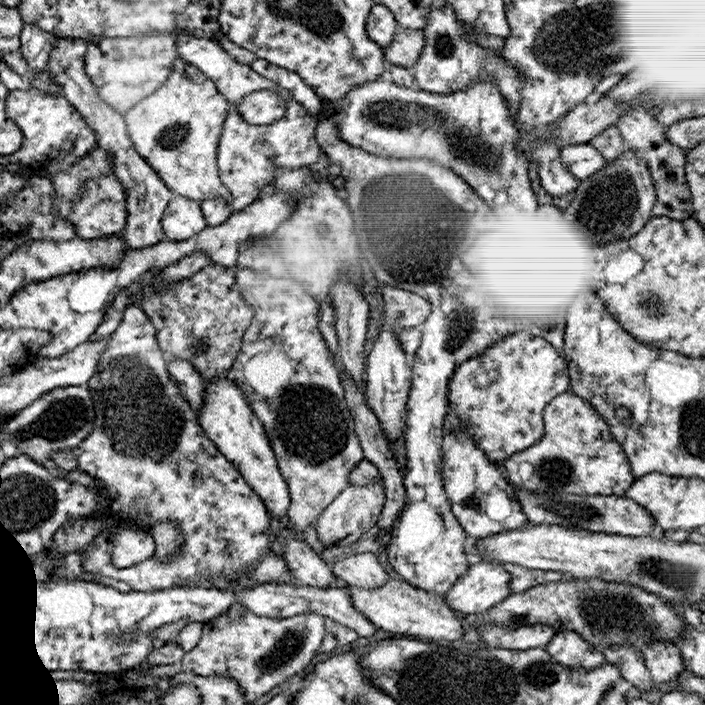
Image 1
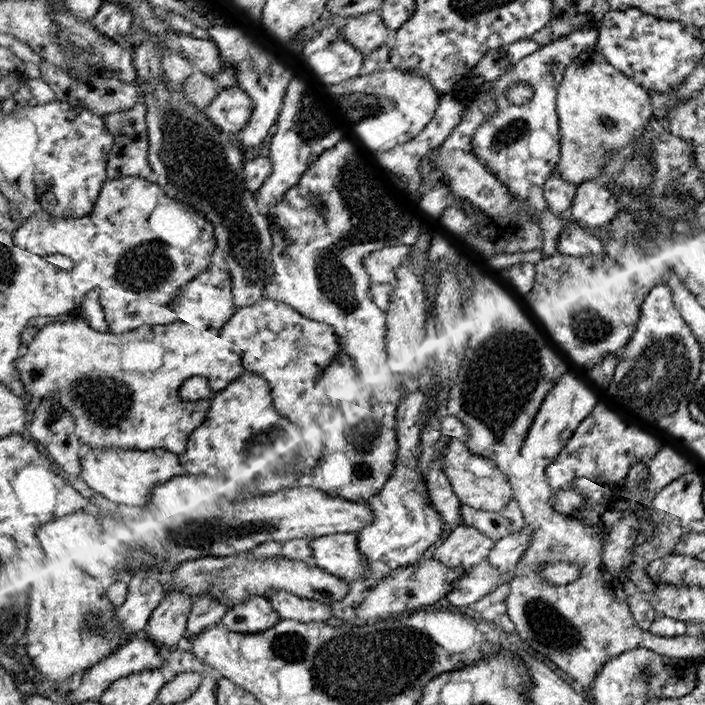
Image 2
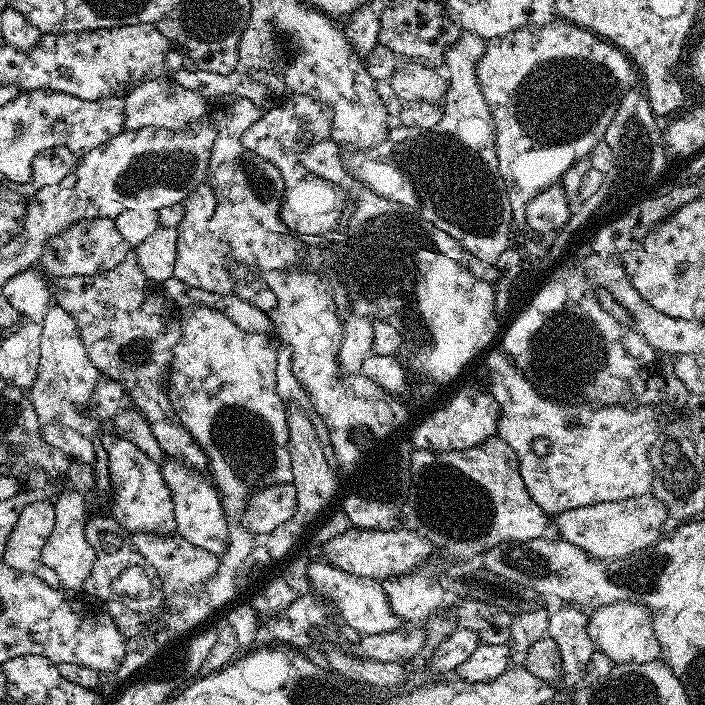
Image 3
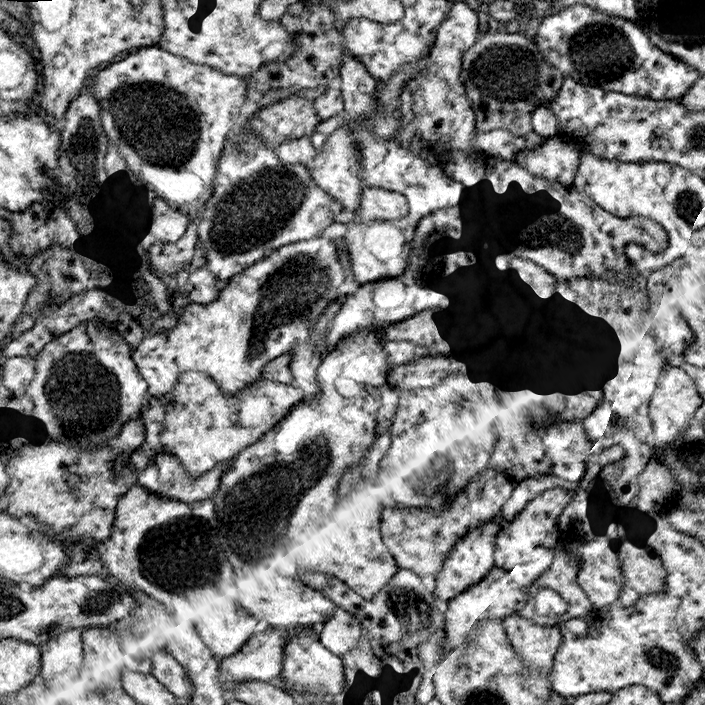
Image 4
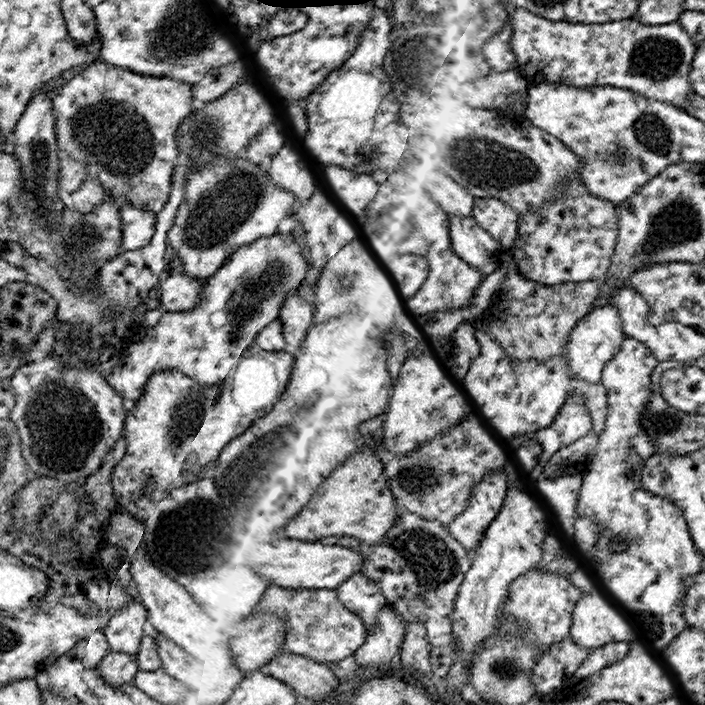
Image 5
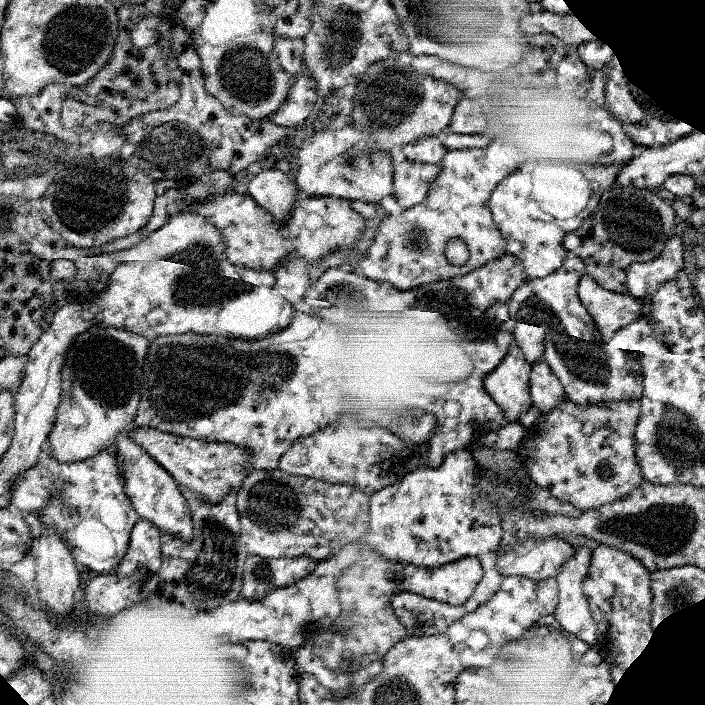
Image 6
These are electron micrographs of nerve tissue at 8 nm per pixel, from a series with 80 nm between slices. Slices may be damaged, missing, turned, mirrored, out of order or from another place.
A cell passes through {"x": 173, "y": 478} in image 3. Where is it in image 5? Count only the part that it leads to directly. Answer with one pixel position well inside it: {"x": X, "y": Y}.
{"x": 489, "y": 498}

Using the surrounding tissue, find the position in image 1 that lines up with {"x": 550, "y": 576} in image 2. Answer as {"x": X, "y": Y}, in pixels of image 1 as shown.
{"x": 284, "y": 605}

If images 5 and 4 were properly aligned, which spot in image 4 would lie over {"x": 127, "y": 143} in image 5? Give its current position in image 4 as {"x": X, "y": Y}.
{"x": 170, "y": 132}

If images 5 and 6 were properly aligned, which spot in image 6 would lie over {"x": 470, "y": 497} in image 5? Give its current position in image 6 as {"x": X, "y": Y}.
{"x": 291, "y": 554}

